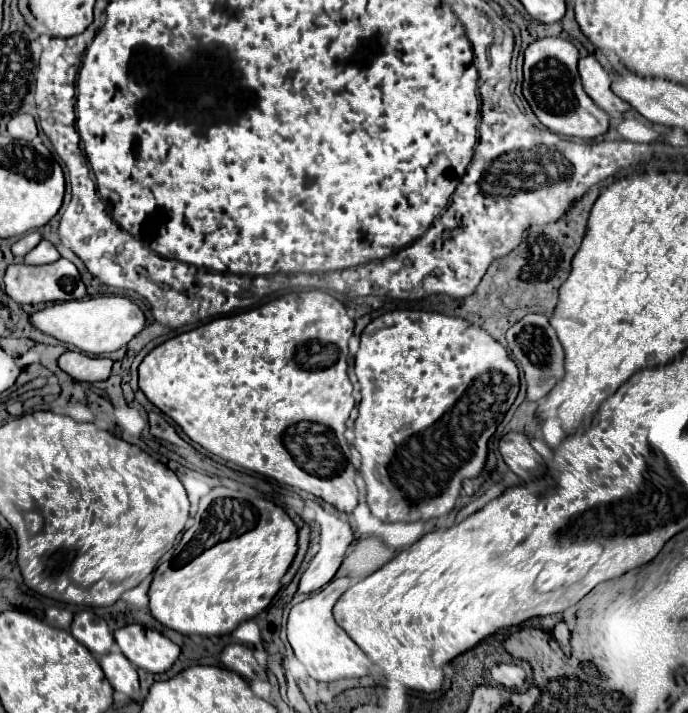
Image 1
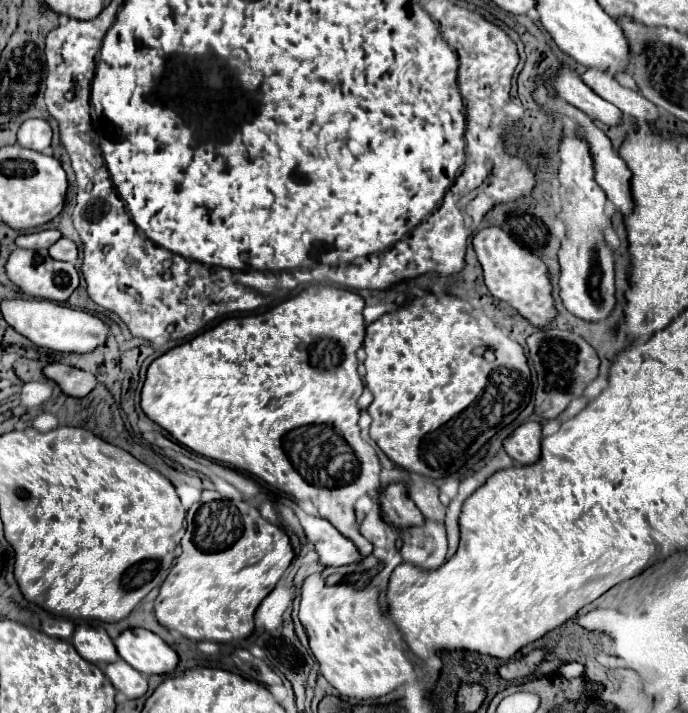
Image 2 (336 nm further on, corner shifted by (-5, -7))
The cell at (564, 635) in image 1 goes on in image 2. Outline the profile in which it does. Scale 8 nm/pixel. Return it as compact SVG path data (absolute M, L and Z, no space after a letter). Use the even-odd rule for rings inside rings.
M569 662L560 667L558 673L560 676L566 679L572 679L578 676L582 676L585 667L579 662Z

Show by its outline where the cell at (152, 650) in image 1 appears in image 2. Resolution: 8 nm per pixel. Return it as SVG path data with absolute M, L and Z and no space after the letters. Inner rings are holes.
M144 628L124 630L114 644L118 654L142 674L170 674L178 664L178 654L160 636Z

